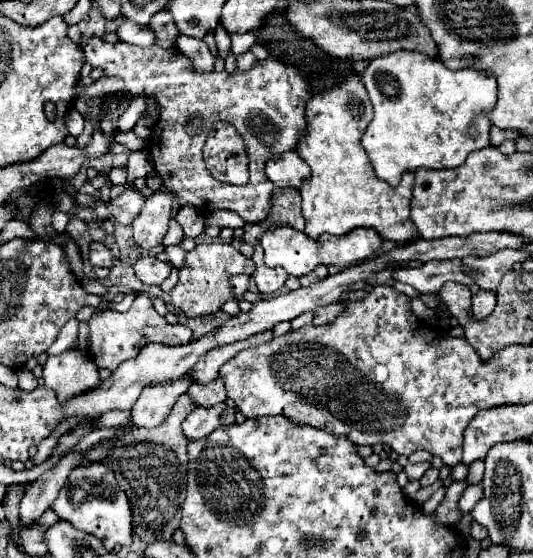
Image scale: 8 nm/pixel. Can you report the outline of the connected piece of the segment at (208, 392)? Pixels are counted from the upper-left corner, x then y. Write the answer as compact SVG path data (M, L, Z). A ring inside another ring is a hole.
M220 378L208 382L208 384L192 384L188 394L194 398L198 406L216 406L220 402L226 402L226 388Z

